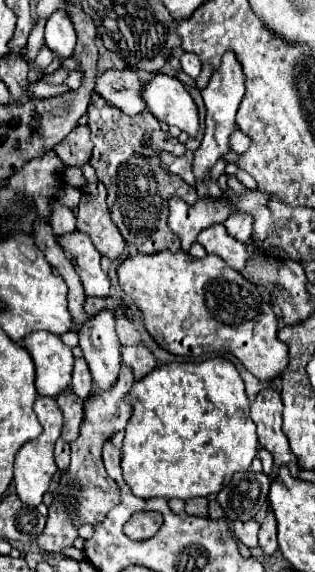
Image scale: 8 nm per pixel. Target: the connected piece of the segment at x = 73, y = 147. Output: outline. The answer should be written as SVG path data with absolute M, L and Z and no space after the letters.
M88 126L74 128L74 138L64 138L60 144L54 146L54 152L66 166L82 166L90 160L92 154L92 140L90 140Z

